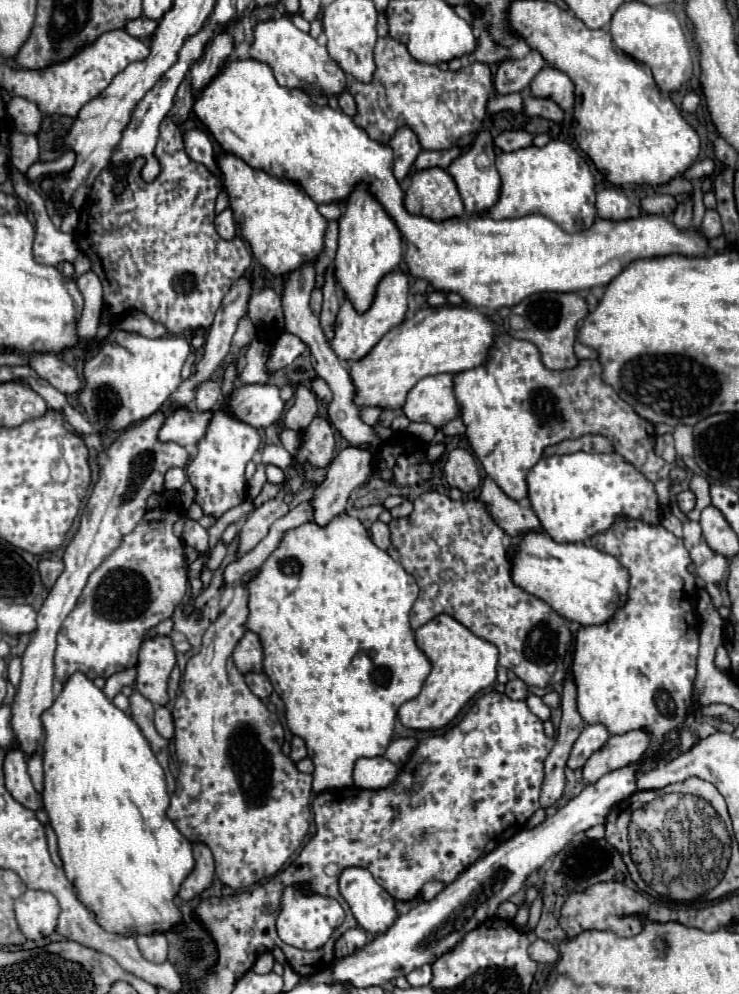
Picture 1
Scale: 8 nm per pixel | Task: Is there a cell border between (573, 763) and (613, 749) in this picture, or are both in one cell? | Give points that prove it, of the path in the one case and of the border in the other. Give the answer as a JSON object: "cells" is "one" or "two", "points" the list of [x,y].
{"cells":"two","points":[[582,768],[589,760],[589,757],[599,751],[612,736]]}

